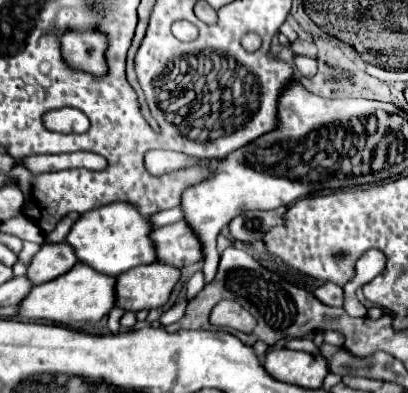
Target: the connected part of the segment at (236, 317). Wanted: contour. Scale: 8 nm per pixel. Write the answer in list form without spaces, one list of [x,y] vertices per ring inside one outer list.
[[[223,300],[213,308],[211,324],[217,328],[235,328],[249,334],[255,328],[255,318],[241,304],[235,304],[233,300]]]

